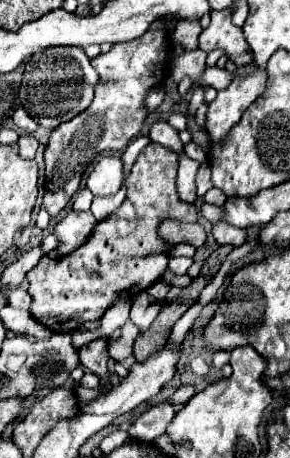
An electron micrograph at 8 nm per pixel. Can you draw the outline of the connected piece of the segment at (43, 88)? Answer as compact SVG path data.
M46 47L46 51L32 55L32 59L26 63L20 85L20 101L40 127L56 129L90 107L96 83L98 73L90 65L90 59L82 47Z

